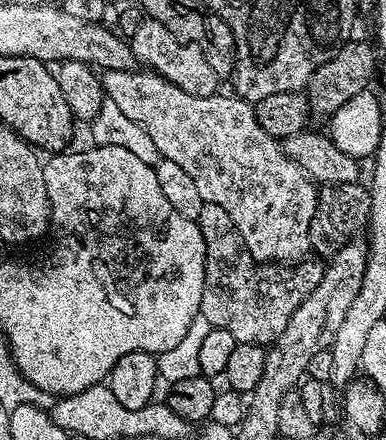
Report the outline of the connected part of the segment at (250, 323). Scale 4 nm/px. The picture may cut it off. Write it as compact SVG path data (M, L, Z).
M203 203L197 219L200 226L200 234L204 234L204 250L206 261L204 262L204 294L200 298L199 313L208 318L211 328L228 330L232 338L240 344L273 345L274 341L284 334L284 326L288 326L288 318L296 314L296 306L320 286L323 261L318 258L307 258L297 261L289 266L279 266L274 262L262 262L256 266L256 261L246 248L244 238L236 230L232 218L228 213L215 204Z

